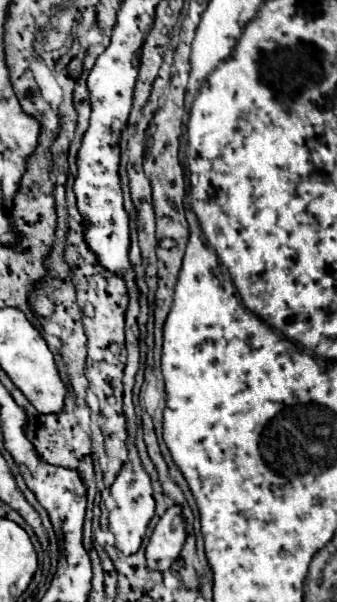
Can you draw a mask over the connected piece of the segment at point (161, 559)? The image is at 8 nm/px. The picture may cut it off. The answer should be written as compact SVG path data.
M172 505L158 521L146 545L146 565L150 571L166 571L178 559L186 541L186 523L178 505Z

